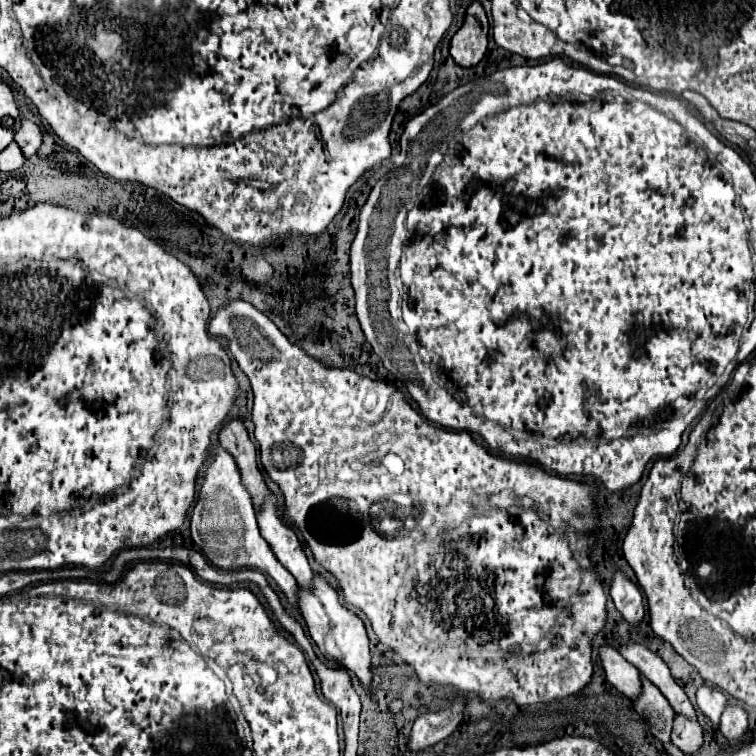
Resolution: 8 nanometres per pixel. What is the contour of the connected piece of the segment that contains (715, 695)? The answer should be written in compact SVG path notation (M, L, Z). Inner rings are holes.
M699 686L697 688L697 704L699 704L701 712L717 724L723 708L727 704L727 696L713 686Z

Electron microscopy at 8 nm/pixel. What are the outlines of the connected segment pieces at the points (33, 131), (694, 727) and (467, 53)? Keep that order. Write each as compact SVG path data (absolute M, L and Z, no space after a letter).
M21 120L21 128L15 134L15 142L19 144L19 148L25 156L33 156L37 152L37 148L41 146L39 126L29 122L29 120Z
M675 714L671 742L683 752L695 752L703 744L703 730L697 720L689 720L683 714Z
M471 2L465 10L465 22L451 38L451 56L459 66L475 66L487 52L487 16L481 2Z

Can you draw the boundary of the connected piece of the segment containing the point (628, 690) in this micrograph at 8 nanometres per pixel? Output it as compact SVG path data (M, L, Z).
M603 644L599 646L599 660L601 666L607 674L607 680L627 698L637 698L641 692L641 680L639 680L639 670L629 664L627 660L623 660L623 656L611 646L611 644Z

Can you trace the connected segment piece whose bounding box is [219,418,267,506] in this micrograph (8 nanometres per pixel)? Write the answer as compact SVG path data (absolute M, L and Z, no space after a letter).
M233 418L233 420L225 422L223 428L219 430L219 442L235 458L239 472L243 476L243 484L247 484L247 488L251 492L253 504L259 506L263 502L263 498L267 496L267 488L265 488L265 480L257 468L255 444L251 442L243 420Z

